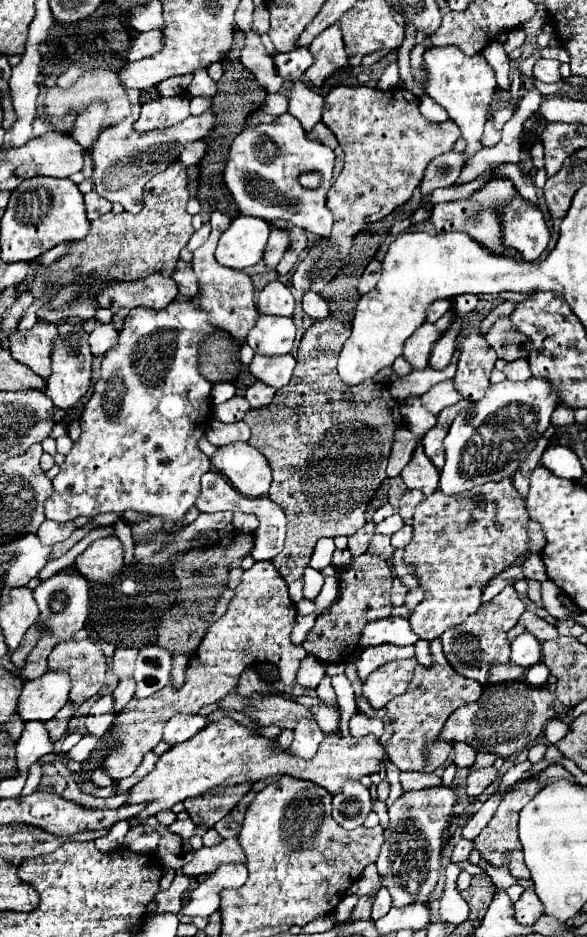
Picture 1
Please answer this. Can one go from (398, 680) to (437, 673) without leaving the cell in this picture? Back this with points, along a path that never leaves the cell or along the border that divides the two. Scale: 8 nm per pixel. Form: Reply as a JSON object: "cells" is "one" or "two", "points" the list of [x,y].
{"cells":"two","points":[[385,708],[386,704],[388,704],[390,700],[395,699],[396,696],[402,695],[407,690],[408,684],[412,679],[417,663]]}

